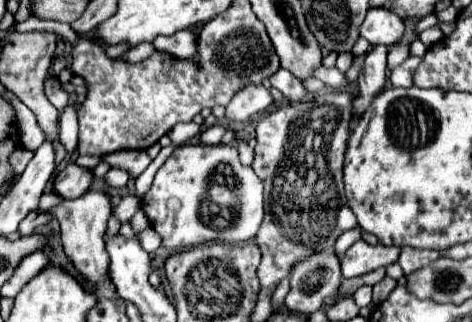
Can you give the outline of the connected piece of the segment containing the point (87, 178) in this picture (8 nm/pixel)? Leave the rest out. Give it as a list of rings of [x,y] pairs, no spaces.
[[[68,164],[56,178],[52,184],[52,192],[60,198],[72,200],[82,196],[84,192],[88,192],[92,182],[92,172],[86,168],[80,168],[78,164]]]

